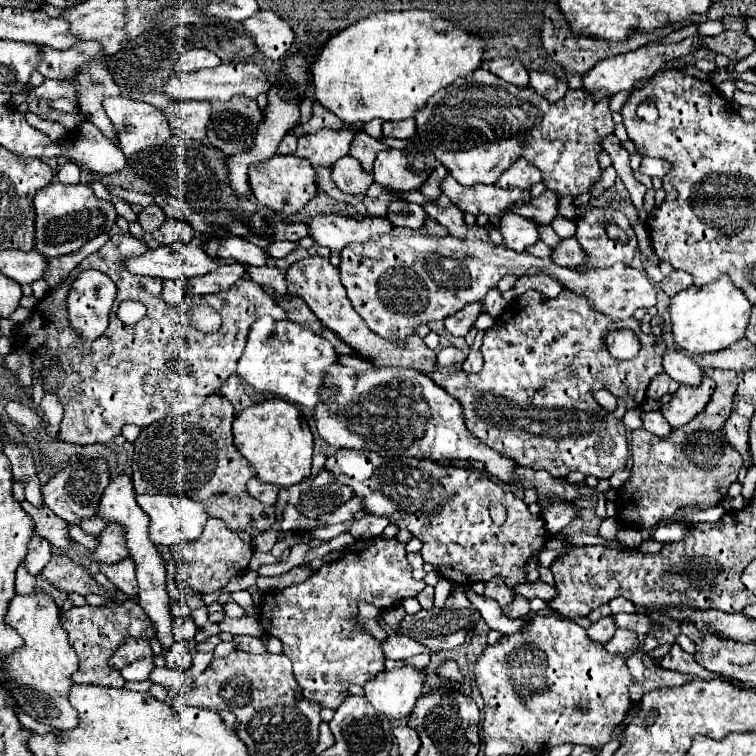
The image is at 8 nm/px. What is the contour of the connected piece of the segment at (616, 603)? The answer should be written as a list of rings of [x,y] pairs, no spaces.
[[[618,597],[618,599],[612,599],[610,601],[610,607],[612,607],[612,613],[618,615],[618,613],[634,613],[636,607],[632,601],[624,599],[624,597]]]

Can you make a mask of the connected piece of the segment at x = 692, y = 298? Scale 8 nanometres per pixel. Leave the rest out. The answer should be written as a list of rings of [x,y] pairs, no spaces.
[[[722,275],[718,281],[702,285],[702,287],[688,287],[672,297],[670,301],[670,315],[672,315],[672,333],[678,347],[686,349],[688,353],[712,353],[730,347],[732,343],[744,339],[746,327],[750,323],[752,303],[738,289],[728,275]]]

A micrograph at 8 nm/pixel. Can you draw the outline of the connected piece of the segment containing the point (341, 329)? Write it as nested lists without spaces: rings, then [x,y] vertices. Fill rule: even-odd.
[[[306,257],[302,261],[292,263],[286,269],[286,285],[288,285],[288,293],[302,297],[306,301],[306,305],[312,309],[312,313],[334,333],[338,333],[338,337],[342,341],[346,341],[348,345],[352,345],[354,349],[360,351],[360,355],[364,355],[366,359],[372,359],[376,365],[392,365],[392,367],[412,367],[418,369],[422,373],[430,371],[430,367],[436,365],[436,353],[432,349],[428,349],[424,345],[424,341],[416,335],[410,335],[406,341],[388,341],[388,339],[380,339],[378,335],[374,335],[364,319],[354,311],[350,299],[346,297],[344,285],[340,281],[340,271],[338,267],[334,267],[330,263],[328,257]]]

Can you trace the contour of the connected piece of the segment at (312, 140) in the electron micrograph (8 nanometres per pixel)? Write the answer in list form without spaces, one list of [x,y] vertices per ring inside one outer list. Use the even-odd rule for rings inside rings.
[[[354,125],[342,129],[320,129],[298,139],[296,155],[308,159],[314,167],[334,165],[338,159],[350,153],[350,145],[360,131],[362,129]]]

